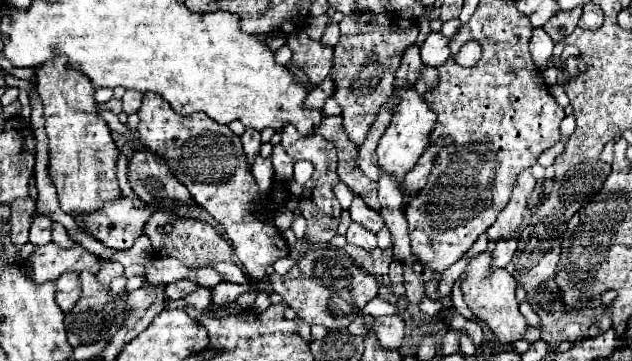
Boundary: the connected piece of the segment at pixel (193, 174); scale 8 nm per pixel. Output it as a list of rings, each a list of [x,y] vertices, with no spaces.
[[[155,93],[143,95],[143,103],[137,115],[141,119],[137,127],[141,143],[149,151],[161,155],[171,167],[171,173],[189,189],[193,199],[225,227],[227,239],[233,245],[243,273],[251,281],[261,281],[267,267],[289,255],[289,245],[275,225],[267,225],[255,219],[255,211],[261,205],[251,203],[257,197],[257,183],[247,169],[241,139],[227,125],[219,125],[203,113],[187,117],[177,115],[165,103],[165,99]]]

